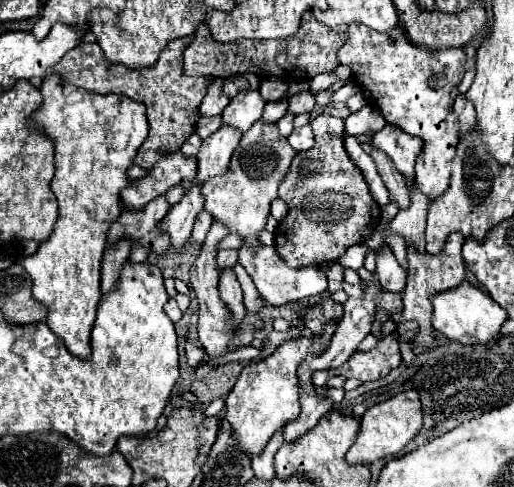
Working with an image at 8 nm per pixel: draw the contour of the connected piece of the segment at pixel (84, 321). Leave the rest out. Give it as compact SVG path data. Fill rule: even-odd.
M57 73L47 75L39 91L43 95L43 105L33 113L33 121L55 141L55 177L51 181L51 189L59 201L59 219L49 239L39 245L35 255L23 257L21 265L33 279L33 297L49 309L47 325L51 331L65 341L69 353L87 359L91 355L89 337L101 299L99 279L107 231L109 225L121 215L119 191L123 185L129 185L127 169L131 167L137 149L145 141L149 125L143 103L137 103L125 95L99 95L81 87L63 87L63 77Z

